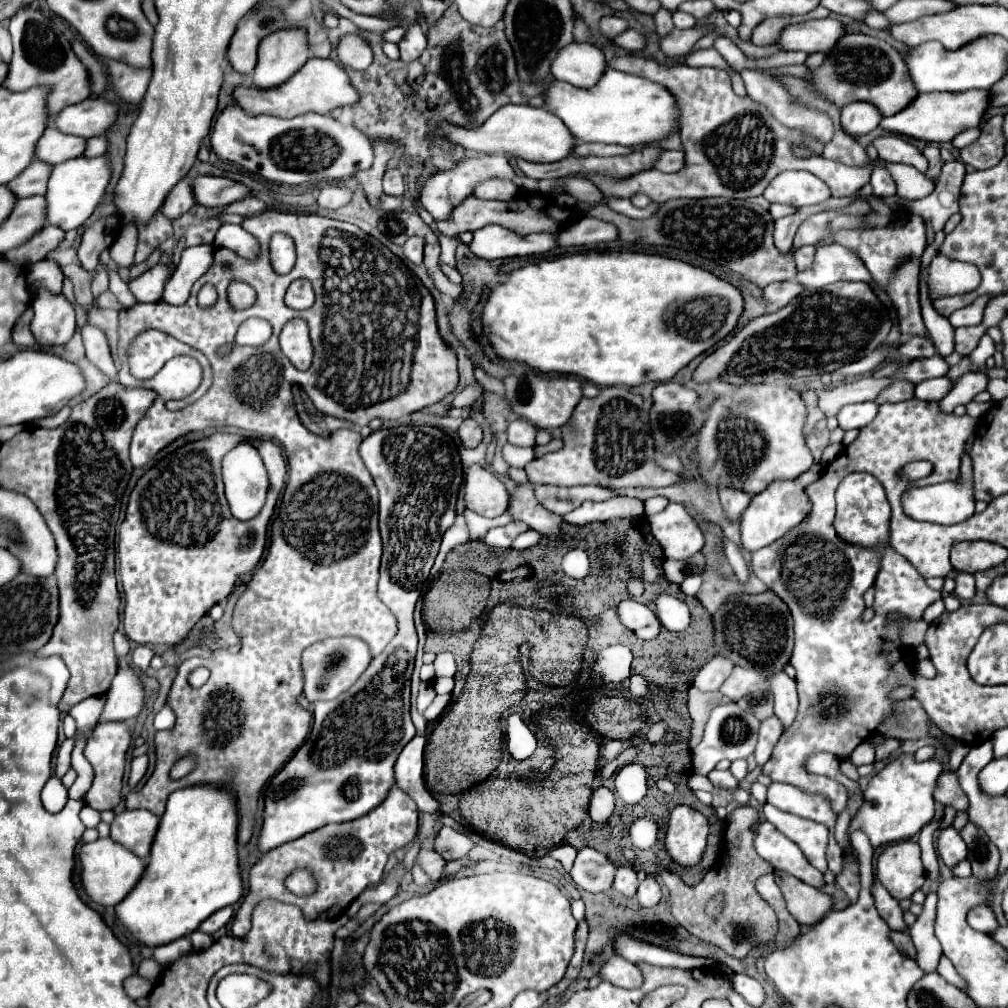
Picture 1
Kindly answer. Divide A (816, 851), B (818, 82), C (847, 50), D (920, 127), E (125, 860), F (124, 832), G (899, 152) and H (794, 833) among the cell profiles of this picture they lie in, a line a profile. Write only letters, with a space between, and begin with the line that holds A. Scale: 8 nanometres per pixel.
A H
B C
D
E
F
G

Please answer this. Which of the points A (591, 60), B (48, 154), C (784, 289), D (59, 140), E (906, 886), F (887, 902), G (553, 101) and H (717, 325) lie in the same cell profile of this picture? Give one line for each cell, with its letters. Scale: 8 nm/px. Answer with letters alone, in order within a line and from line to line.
A
B D
C
E
F
G
H

